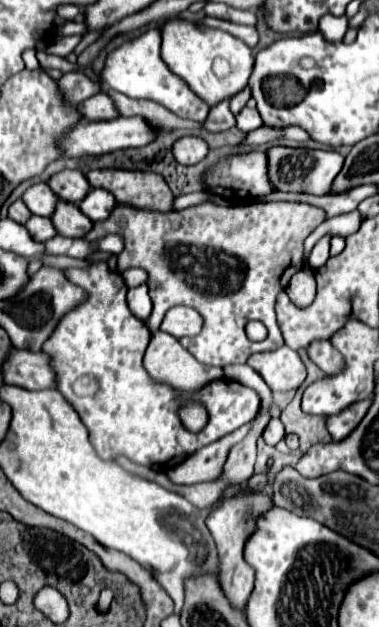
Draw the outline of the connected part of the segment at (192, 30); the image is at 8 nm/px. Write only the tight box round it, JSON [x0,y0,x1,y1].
[161,19,255,107]

